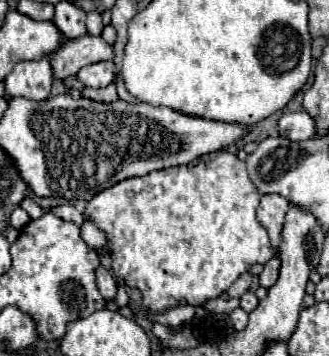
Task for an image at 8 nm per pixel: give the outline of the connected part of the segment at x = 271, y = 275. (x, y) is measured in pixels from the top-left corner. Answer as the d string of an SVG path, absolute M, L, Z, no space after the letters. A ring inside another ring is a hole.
M271 258L265 266L263 266L263 272L259 274L259 284L263 288L271 288L279 276L279 258Z

